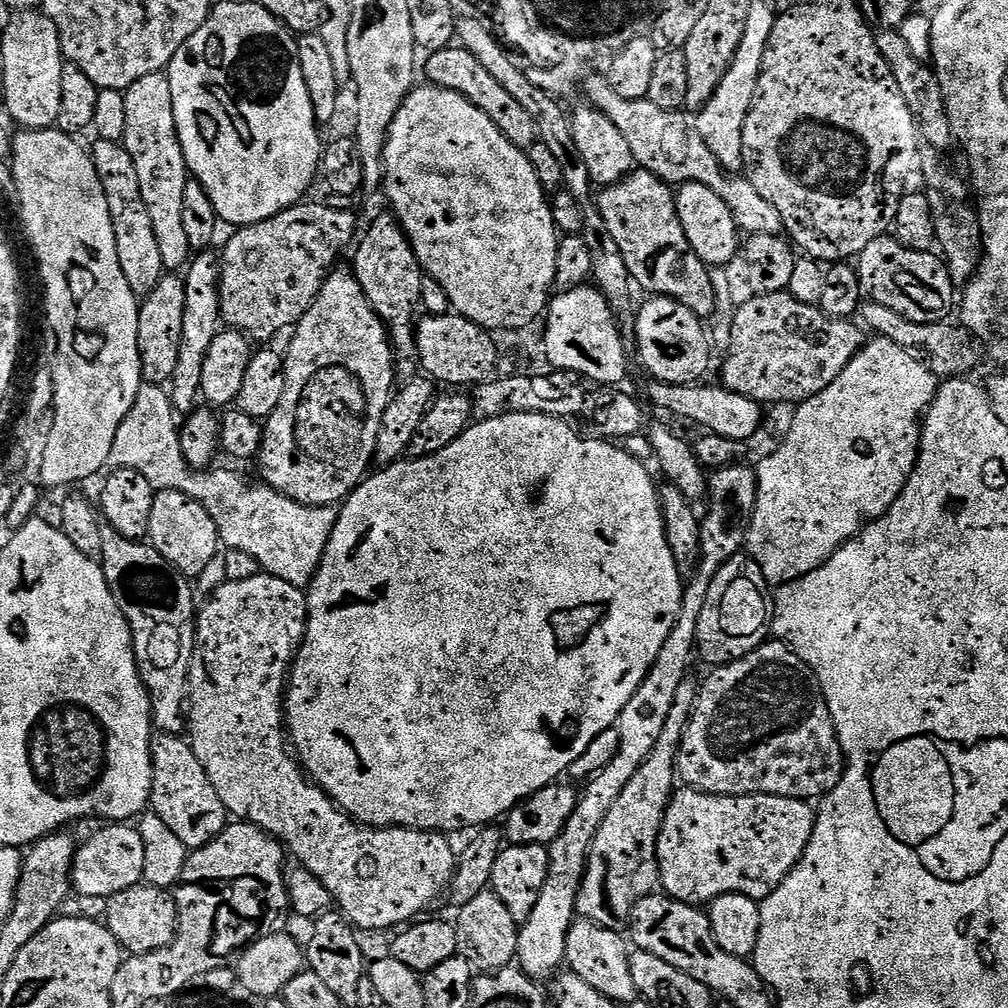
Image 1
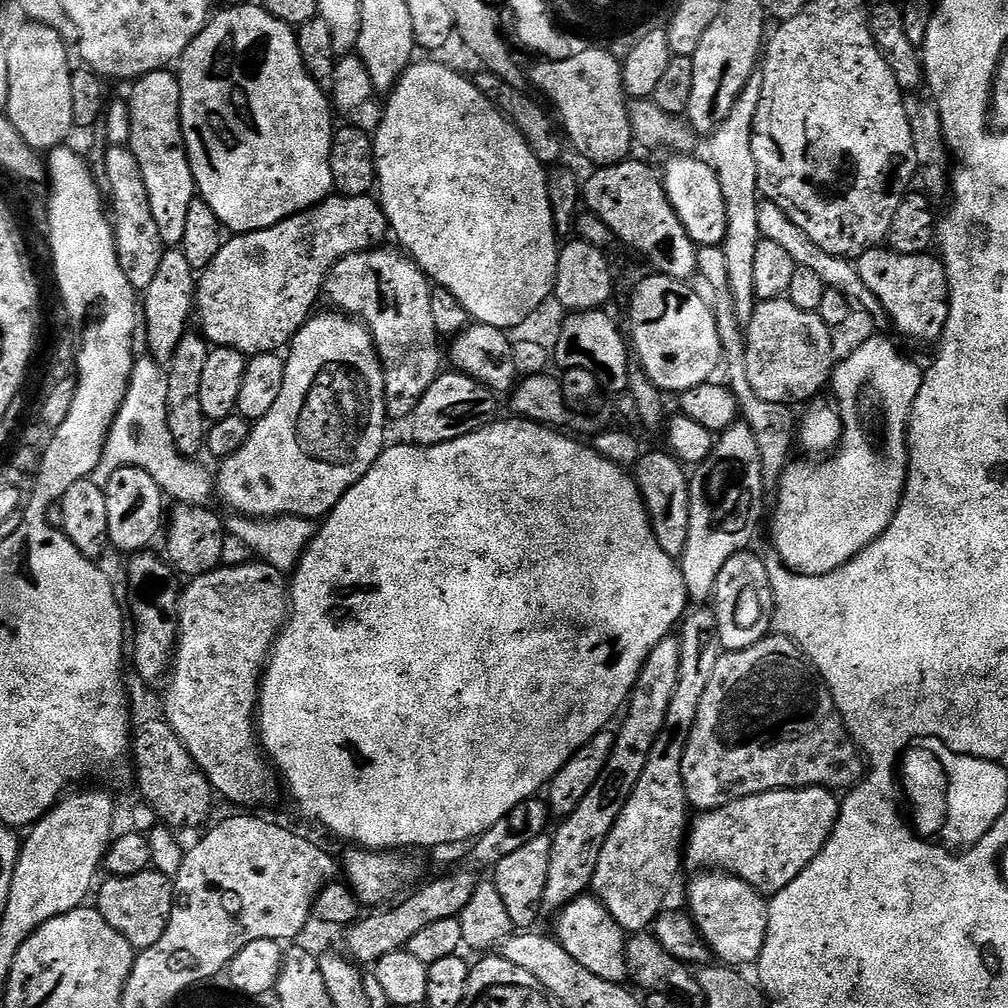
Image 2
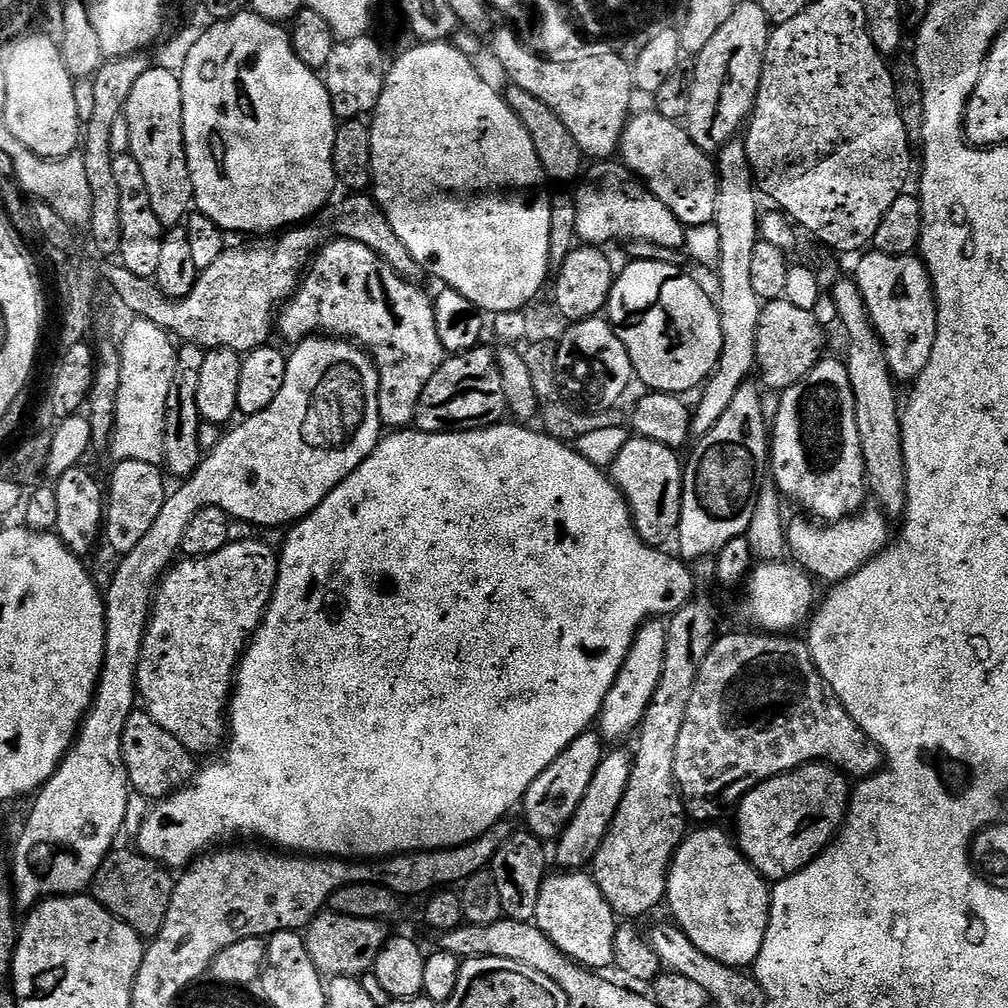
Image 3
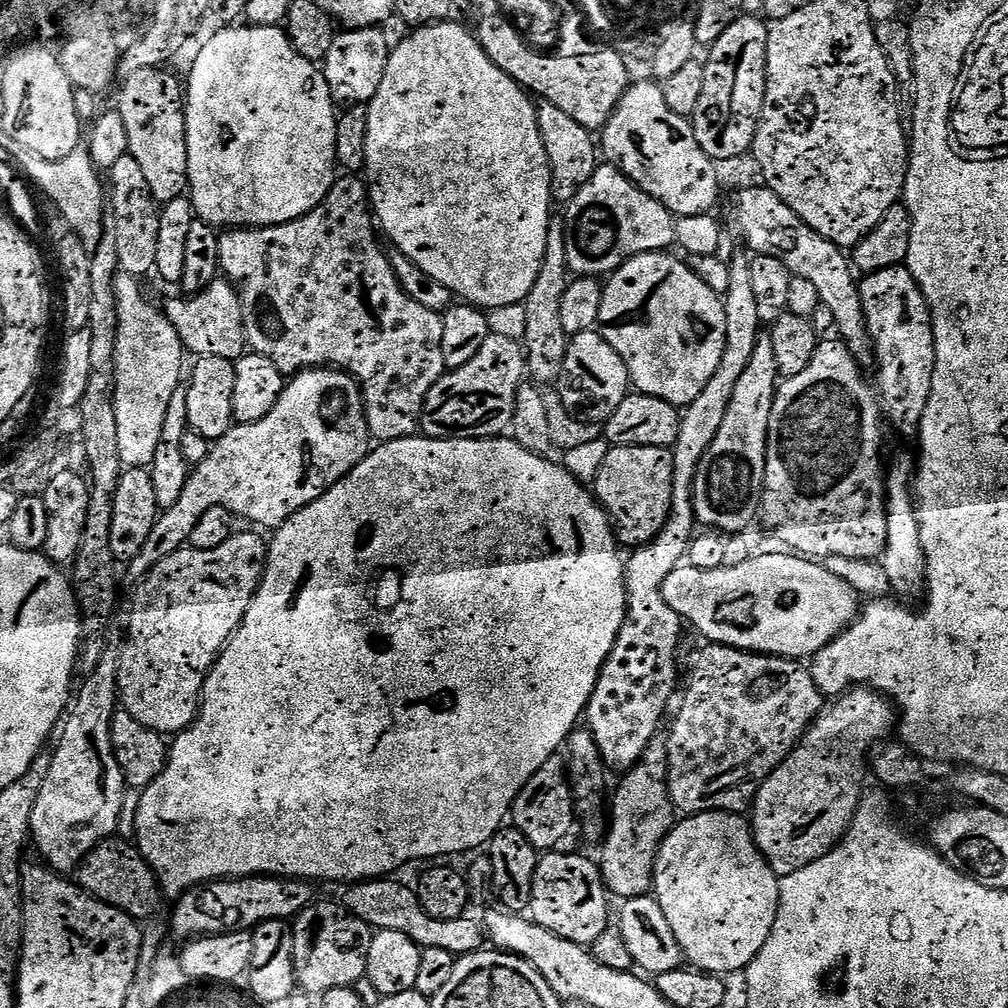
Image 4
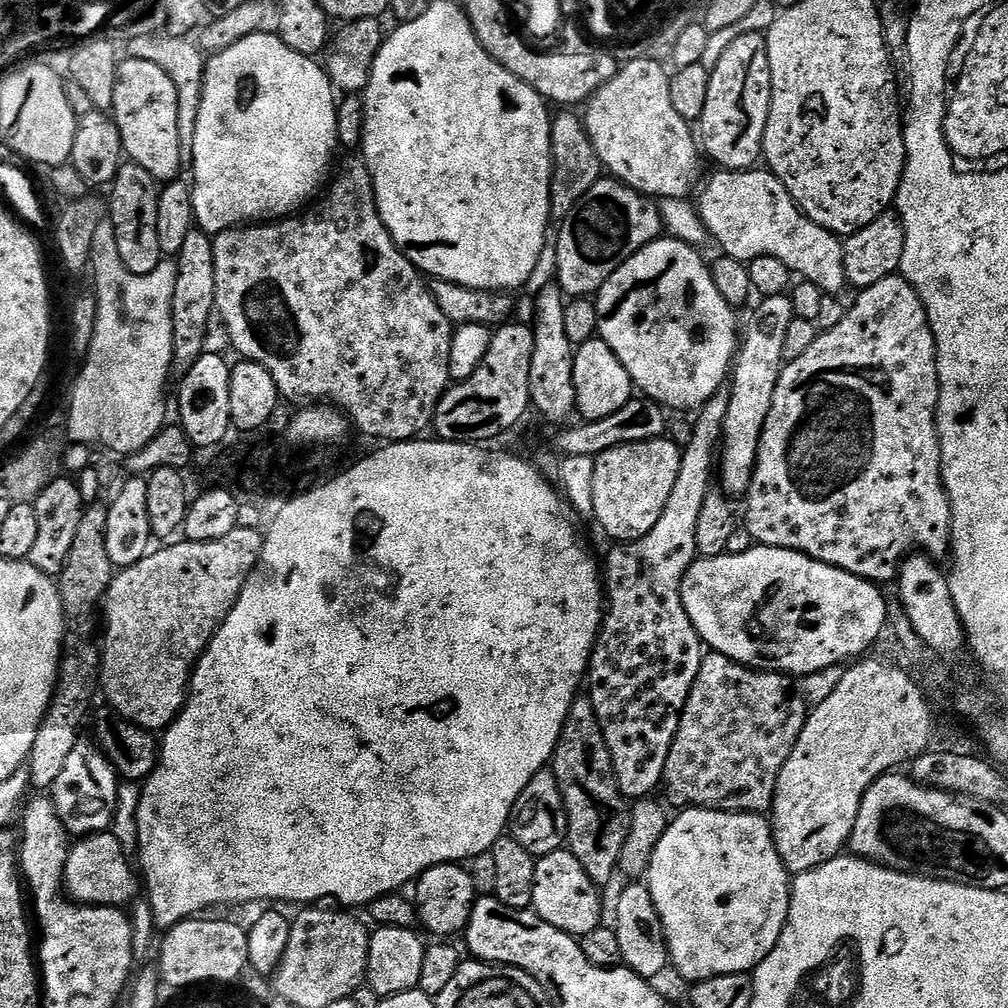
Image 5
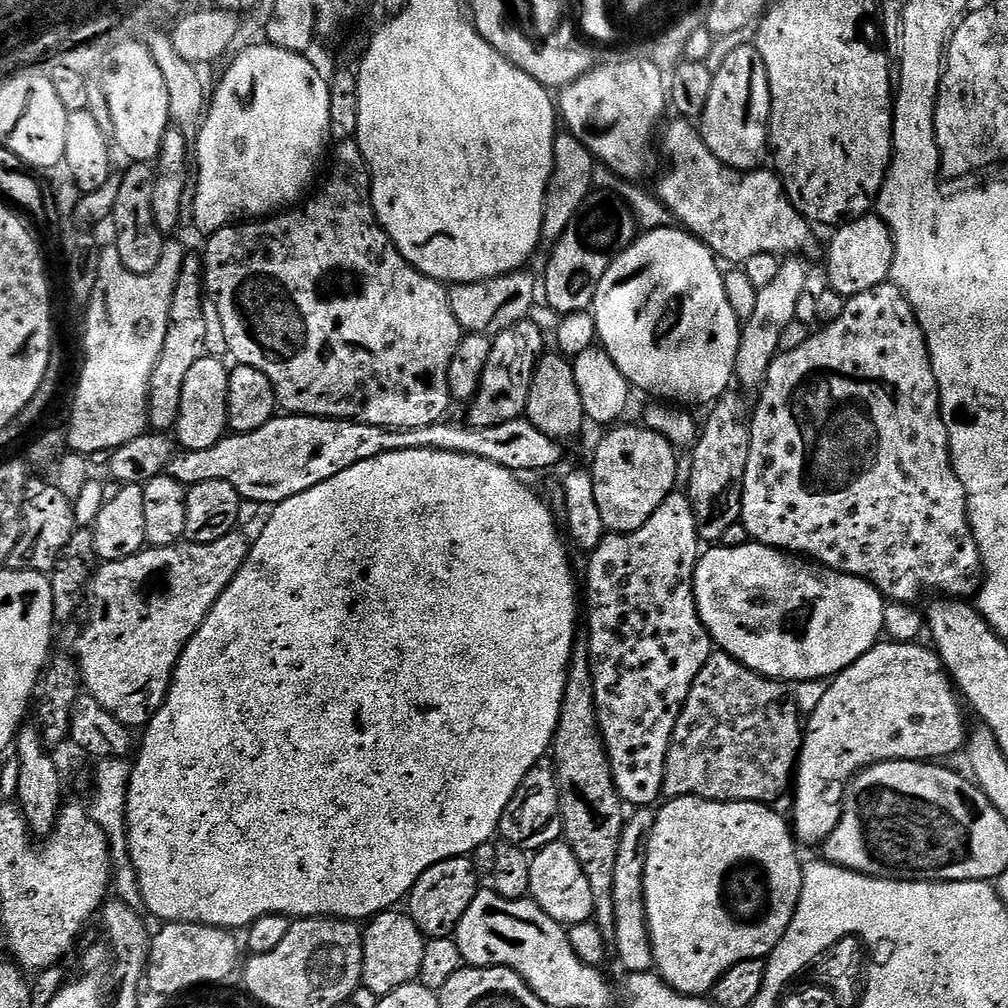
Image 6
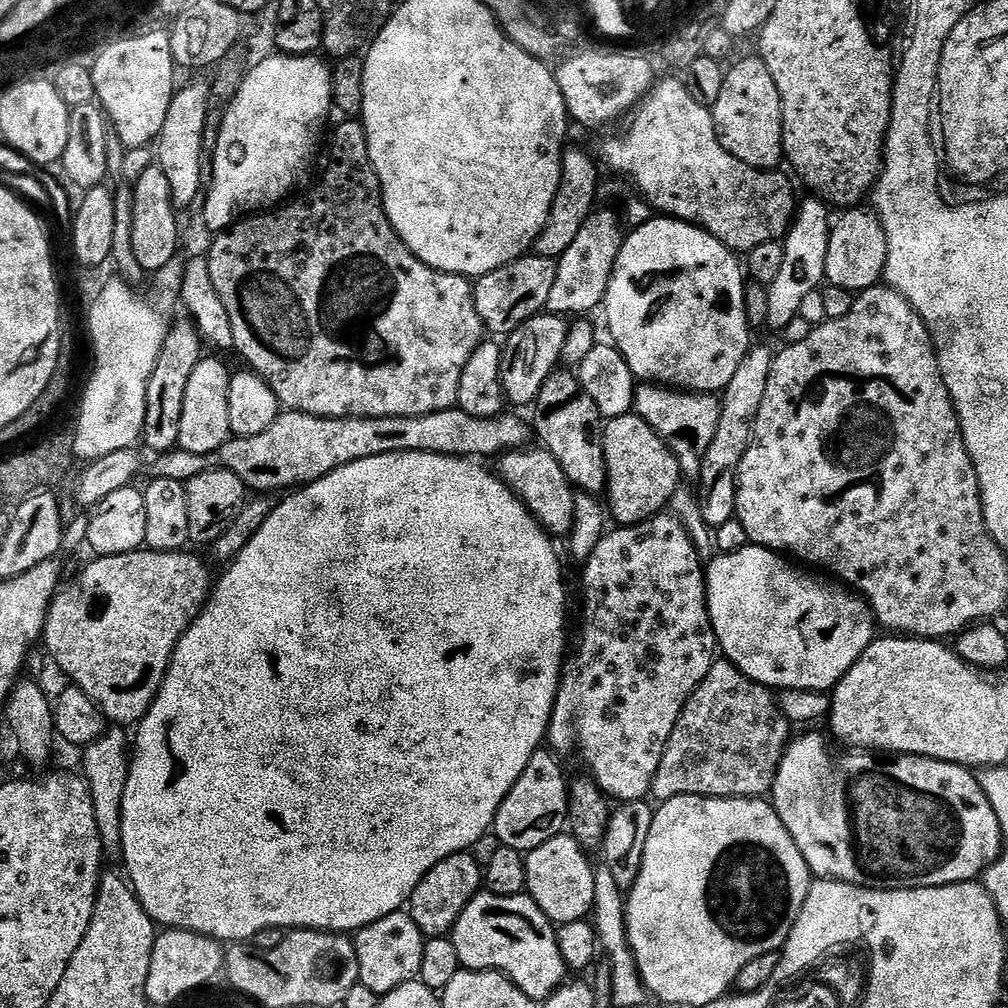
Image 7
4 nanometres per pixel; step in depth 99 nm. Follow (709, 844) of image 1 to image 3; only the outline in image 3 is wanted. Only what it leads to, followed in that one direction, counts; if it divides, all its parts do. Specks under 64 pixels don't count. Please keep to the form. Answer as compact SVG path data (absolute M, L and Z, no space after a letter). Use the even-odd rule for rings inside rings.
M823 762L797 768L795 772L787 772L785 776L759 784L754 791L746 793L740 799L734 812L734 817L736 816L735 843L738 845L740 853L746 857L754 866L754 870L759 872L765 881L784 880L812 863L836 839L848 814L849 799L850 780L840 769Z

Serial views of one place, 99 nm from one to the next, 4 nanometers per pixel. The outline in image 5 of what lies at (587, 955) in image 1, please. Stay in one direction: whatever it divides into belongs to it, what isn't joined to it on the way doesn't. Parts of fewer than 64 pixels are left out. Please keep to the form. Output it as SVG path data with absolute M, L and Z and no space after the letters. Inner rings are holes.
M569 850L551 852L537 859L532 908L542 919L550 922L550 926L577 938L601 927L600 894L601 889L587 876L582 863Z

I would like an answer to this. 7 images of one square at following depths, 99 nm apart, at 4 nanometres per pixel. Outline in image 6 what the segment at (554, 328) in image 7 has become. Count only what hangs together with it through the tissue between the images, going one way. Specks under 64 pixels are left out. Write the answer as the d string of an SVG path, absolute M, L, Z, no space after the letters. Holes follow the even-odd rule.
M531 319L524 320L521 324L510 326L510 330L502 330L502 334L494 337L480 388L467 405L466 420L472 427L498 426L502 422L519 420L527 413L536 363L546 352L544 336L540 333L539 326L532 323Z

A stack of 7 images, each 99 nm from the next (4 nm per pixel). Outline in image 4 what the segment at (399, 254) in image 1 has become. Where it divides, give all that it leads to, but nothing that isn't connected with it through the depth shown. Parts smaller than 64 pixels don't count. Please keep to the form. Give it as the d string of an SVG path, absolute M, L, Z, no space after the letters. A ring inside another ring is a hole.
M344 174L332 183L332 189L326 198L322 198L320 205L314 210L310 210L300 220L270 226L269 228L241 228L225 231L218 242L220 270L229 281L237 282L236 280L240 280L238 291L242 306L242 318L244 319L244 337L248 340L248 348L255 355L270 358L270 362L274 362L274 366L278 366L278 370L285 374L303 372L306 368L338 368L342 372L348 373L349 376L360 381L360 392L364 396L364 413L368 423L369 437L376 442L401 440L407 436L417 435L420 415L424 409L426 398L432 387L436 385L446 371L442 358L442 316L441 313L434 310L426 310L426 306L418 306L418 302L414 302L414 298L410 298L402 290L396 277L396 271L392 268L389 253L387 251L384 253L380 249L379 242L376 241L378 228L374 223L374 213L371 207L359 208L356 204L335 204L334 200L338 199L339 196L367 197L368 185L359 175ZM328 240L332 243L332 248L336 251L338 259L344 260L347 256L352 259L352 265L349 268L332 268L328 272ZM352 240L364 248L352 248ZM324 292L328 292L328 304L324 304Z

